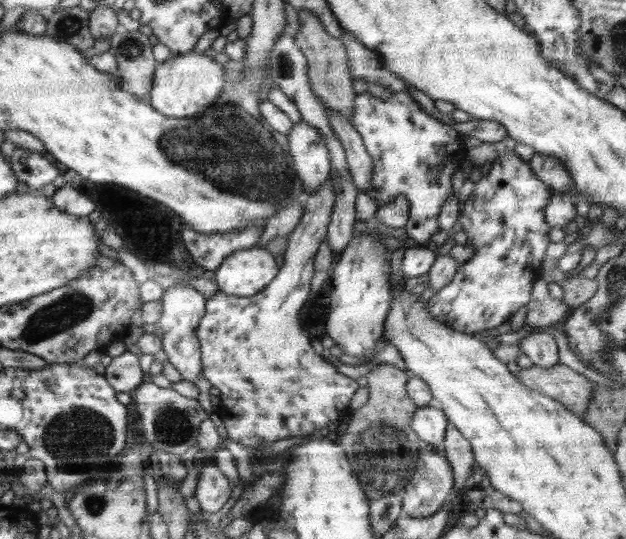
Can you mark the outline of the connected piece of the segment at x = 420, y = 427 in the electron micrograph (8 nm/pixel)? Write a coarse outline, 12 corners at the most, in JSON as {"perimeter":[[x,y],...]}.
{"perimeter":[[437,406],[419,407],[411,428],[430,445],[441,446],[447,417]]}

